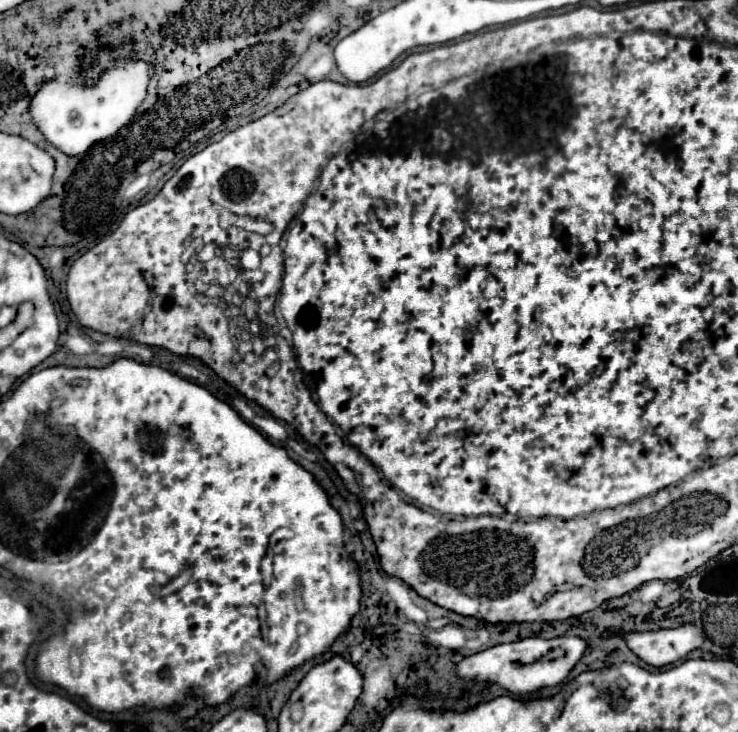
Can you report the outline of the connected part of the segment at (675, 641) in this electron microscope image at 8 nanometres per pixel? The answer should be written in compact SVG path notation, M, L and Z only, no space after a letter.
M693 624L679 626L675 630L657 630L657 632L633 632L625 636L627 646L649 666L663 668L681 658L691 650L701 648L705 642L703 630Z

